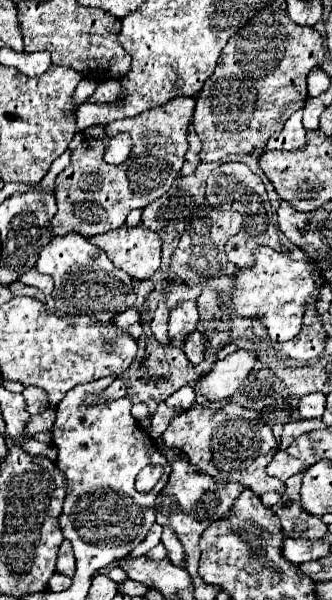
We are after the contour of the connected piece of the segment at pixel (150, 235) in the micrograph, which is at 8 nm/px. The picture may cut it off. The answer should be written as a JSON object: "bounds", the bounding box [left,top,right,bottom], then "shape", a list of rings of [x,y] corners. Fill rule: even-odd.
{"bounds":[89,224,161,280],"shape":[[[141,224],[135,228],[121,226],[89,240],[105,250],[109,260],[135,280],[151,278],[161,264],[159,234]]]}

